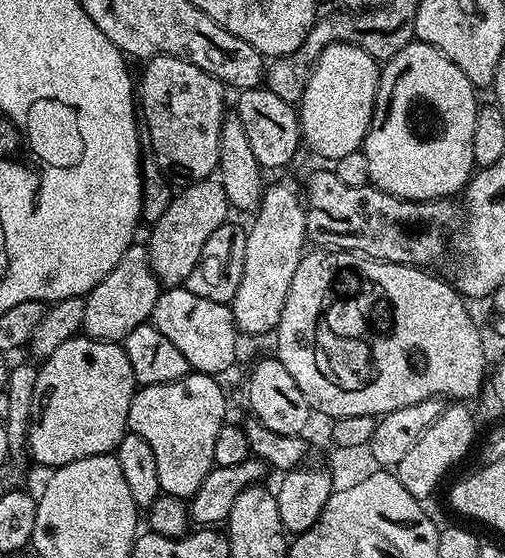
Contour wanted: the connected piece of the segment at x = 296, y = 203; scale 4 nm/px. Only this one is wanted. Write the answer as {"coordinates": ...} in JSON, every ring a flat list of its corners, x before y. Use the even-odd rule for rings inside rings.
{"coordinates":[[278,179,262,192,262,201,257,211,253,212,254,224,249,224,244,245,244,277,240,277,240,289,229,309,234,314,234,323,239,332,246,335,262,335,265,331,273,332,280,321,284,301,288,297,288,285,292,285,292,276,296,274,296,265,300,265,308,247,306,237,307,204,304,202,304,191,298,188,294,179]]}

